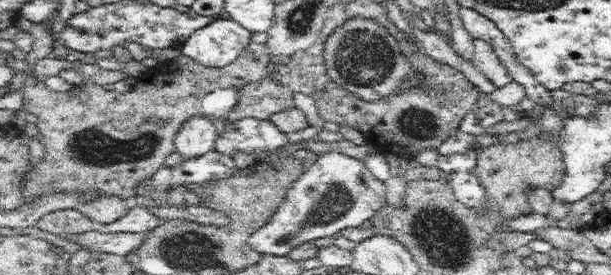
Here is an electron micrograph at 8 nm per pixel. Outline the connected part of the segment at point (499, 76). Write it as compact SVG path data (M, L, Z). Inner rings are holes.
M480 39L474 40L473 55L469 60L475 69L483 73L485 79L489 79L495 87L502 88L512 82L512 77L507 74L505 66L497 60L497 56L493 53L489 43Z

